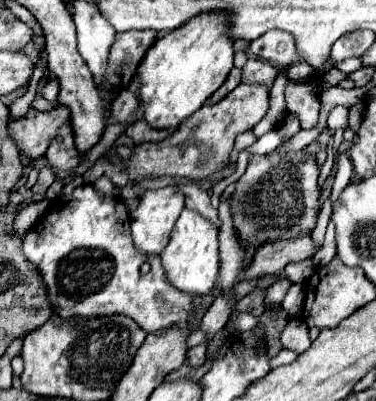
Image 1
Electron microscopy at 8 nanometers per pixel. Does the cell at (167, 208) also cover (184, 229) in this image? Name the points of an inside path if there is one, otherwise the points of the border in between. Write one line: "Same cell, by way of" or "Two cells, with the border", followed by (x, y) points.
Two cells, with the border (160, 257), (169, 243), (175, 222), (177, 222), (185, 207)

